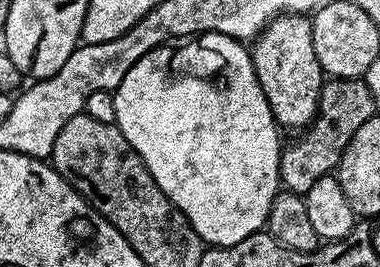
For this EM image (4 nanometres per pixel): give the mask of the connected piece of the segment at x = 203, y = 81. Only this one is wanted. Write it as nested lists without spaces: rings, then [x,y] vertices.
[[[205,32],[173,48],[150,50],[150,54],[130,66],[112,97],[116,127],[126,134],[126,142],[134,146],[162,194],[182,210],[205,245],[234,246],[234,242],[250,238],[250,234],[267,225],[270,206],[282,188],[282,132],[258,82],[251,51],[241,41],[231,40],[226,34]]]

